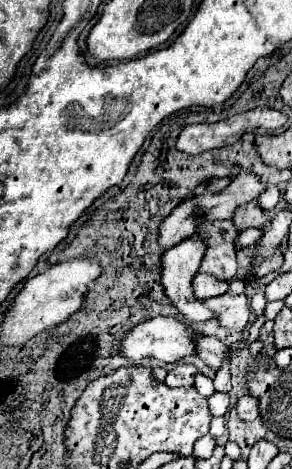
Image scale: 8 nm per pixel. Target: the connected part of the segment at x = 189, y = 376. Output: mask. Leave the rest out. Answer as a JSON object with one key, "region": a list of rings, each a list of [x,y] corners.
{"region":[[[178,365],[174,367],[168,377],[166,383],[170,387],[186,387],[186,385],[194,385],[194,377],[196,377],[198,369],[194,365]]]}

